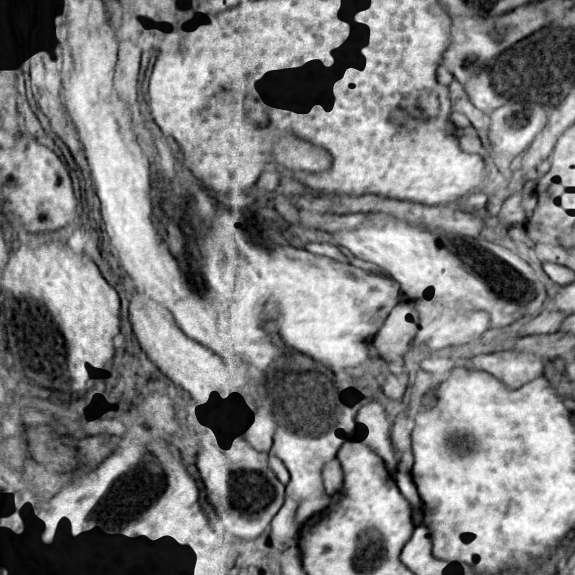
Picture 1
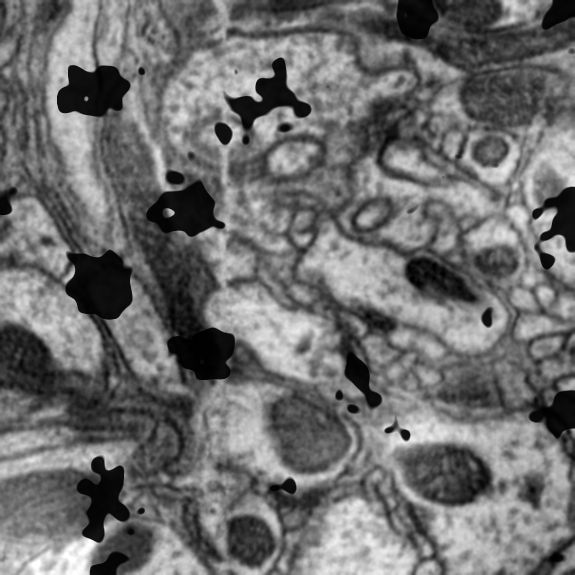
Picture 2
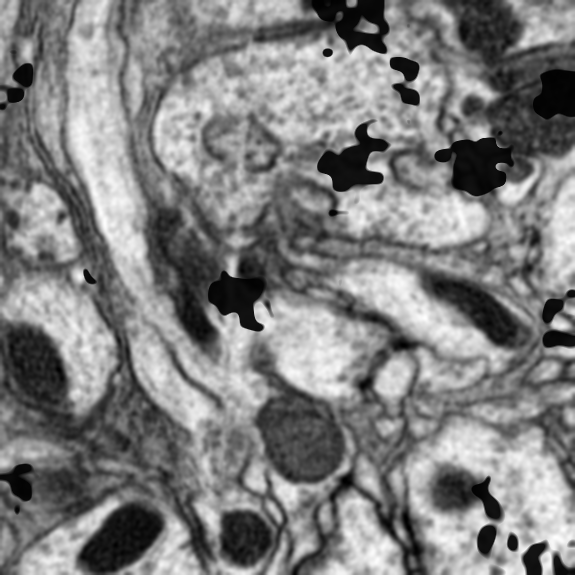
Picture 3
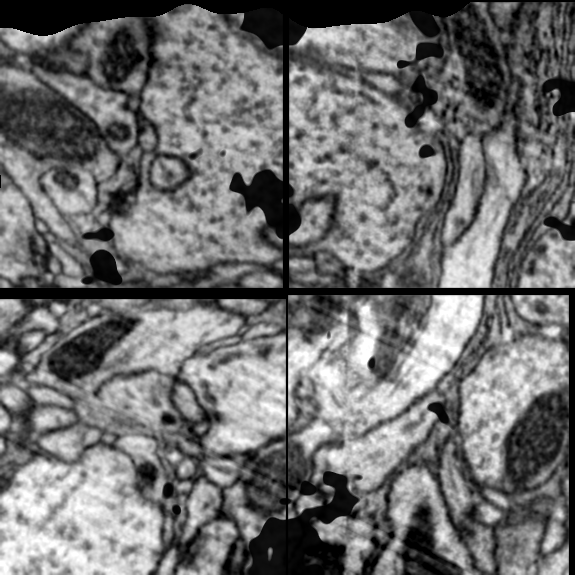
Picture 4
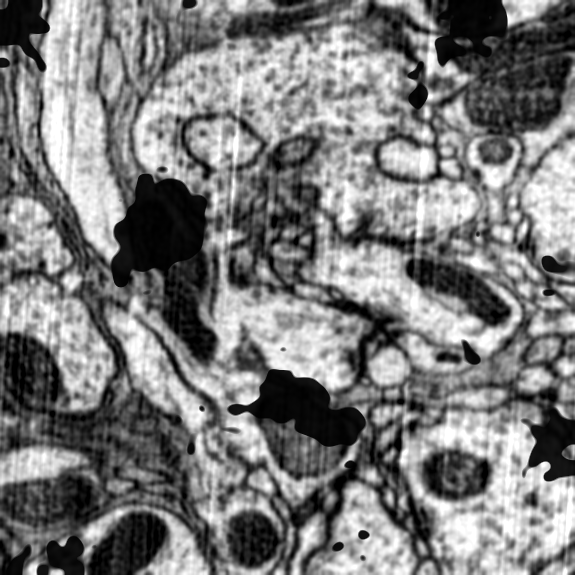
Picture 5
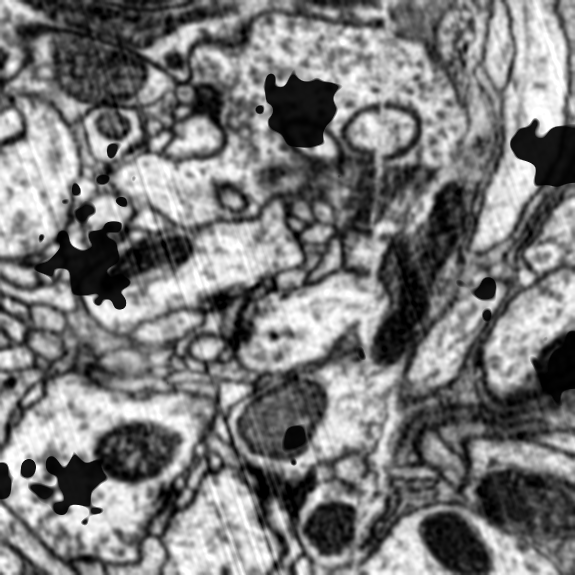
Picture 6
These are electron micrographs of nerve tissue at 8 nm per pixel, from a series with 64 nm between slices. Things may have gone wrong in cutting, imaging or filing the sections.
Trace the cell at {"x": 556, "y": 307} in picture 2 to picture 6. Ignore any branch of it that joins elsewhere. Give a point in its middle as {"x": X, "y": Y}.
{"x": 18, "y": 273}

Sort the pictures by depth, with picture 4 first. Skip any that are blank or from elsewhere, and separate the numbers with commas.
4, 1, 3, 5, 6, 2

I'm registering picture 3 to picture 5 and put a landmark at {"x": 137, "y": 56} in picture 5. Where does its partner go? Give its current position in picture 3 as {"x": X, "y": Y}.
{"x": 162, "y": 51}

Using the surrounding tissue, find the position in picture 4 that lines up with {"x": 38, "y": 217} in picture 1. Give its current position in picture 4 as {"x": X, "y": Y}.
{"x": 545, "y": 308}

